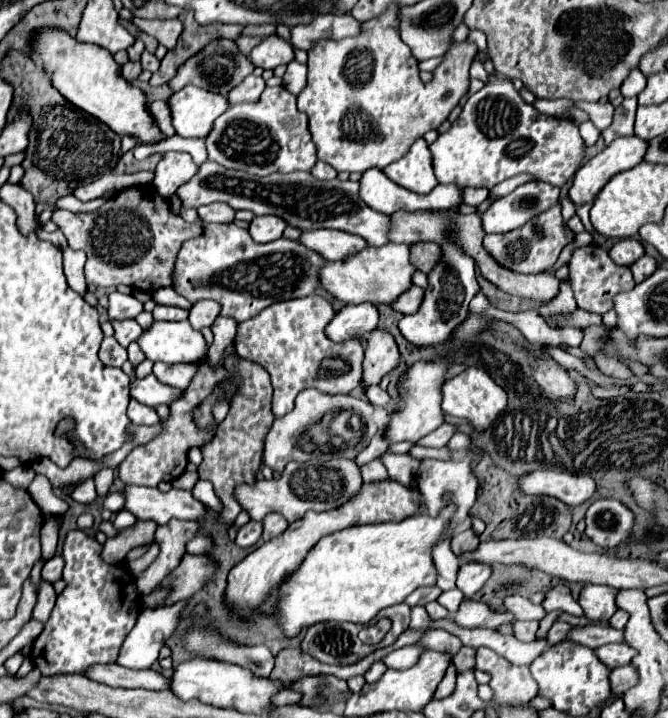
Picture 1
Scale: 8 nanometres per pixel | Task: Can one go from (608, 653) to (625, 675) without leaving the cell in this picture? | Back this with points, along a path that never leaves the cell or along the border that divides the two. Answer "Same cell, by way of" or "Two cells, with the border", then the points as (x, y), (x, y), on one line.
Two cells, with the border (610, 670), (614, 669), (615, 667), (620, 667), (621, 665), (628, 665), (631, 662)

